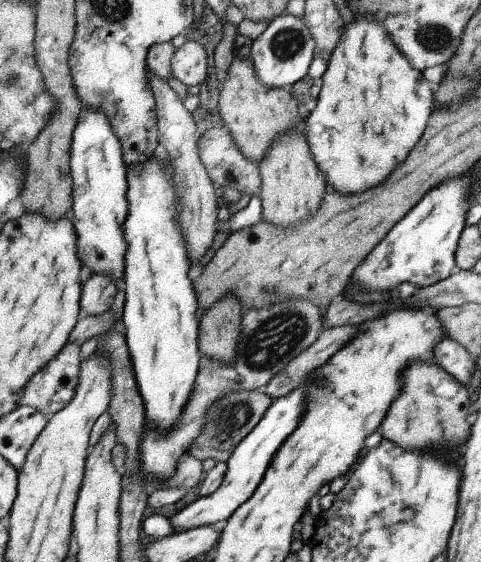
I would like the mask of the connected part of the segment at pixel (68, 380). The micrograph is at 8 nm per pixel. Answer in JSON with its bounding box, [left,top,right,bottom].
[19,343,81,419]

